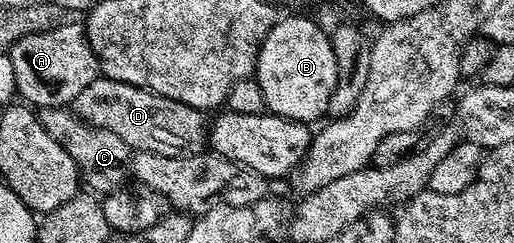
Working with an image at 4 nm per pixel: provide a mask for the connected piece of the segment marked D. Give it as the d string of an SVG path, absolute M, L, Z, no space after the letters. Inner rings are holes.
M98 78L87 86L87 90L83 90L83 94L79 94L79 98L73 100L71 108L85 123L111 130L111 134L119 134L133 152L194 156L207 148L209 124L202 109L175 102L127 82Z

